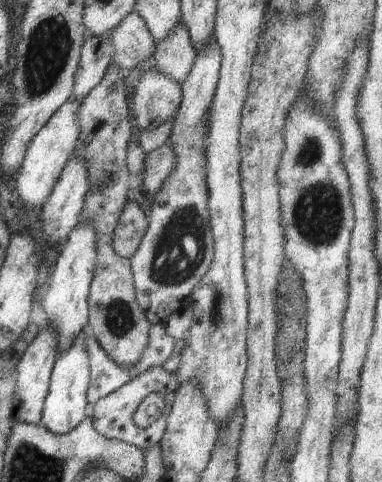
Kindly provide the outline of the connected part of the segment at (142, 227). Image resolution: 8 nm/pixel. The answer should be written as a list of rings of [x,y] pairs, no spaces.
[[[127,202],[113,234],[113,247],[117,254],[132,259],[147,234],[149,223],[149,216],[145,216],[140,203]]]

